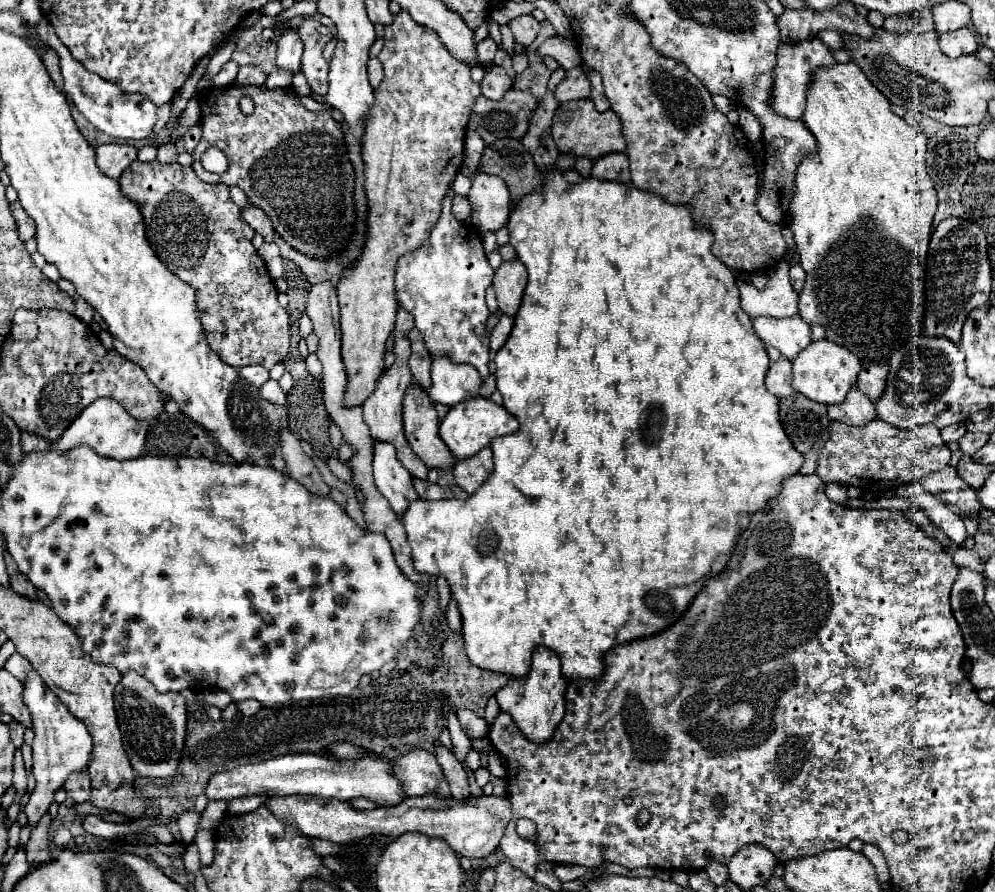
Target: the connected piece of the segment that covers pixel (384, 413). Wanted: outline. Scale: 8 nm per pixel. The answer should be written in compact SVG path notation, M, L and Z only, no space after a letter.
M398 308L396 312L396 326L394 326L394 364L390 368L386 368L382 372L382 376L378 378L378 386L374 388L374 392L366 398L366 402L362 404L364 408L364 422L370 426L370 434L372 438L376 440L382 440L382 442L390 442L396 446L398 450L398 460L404 464L404 468L408 472L412 472L412 476L416 478L426 478L428 474L428 468L426 464L412 452L410 444L406 442L404 438L404 426L402 426L402 400L404 400L404 394L406 390L410 388L412 384L412 376L410 376L410 368L408 368L408 356L410 356L410 344L408 344L408 332L410 328L414 328L414 318L404 310L404 308Z

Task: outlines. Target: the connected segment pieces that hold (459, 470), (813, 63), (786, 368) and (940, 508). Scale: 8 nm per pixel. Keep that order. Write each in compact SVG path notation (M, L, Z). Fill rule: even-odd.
M484 448L470 458L458 460L454 466L454 478L468 494L474 494L486 482L486 478L490 478L492 466L492 450Z
M810 38L802 40L796 44L780 44L778 46L778 64L774 68L774 92L772 92L772 108L786 118L802 118L804 106L806 106L806 94L808 94L808 84L812 84L814 72L818 68L834 66L836 58L832 50L820 40L820 38Z
M780 358L774 362L766 374L766 388L772 392L776 398L786 398L792 396L794 390L790 386L792 382L792 364L786 358Z
M904 484L904 486L898 486L894 490L894 494L898 498L910 498L918 508L922 508L924 514L928 516L928 520L938 530L942 530L954 544L962 546L964 540L968 538L966 536L964 520L956 512L952 512L946 504L942 504L936 496L930 496L930 492L918 492L918 494L914 494L914 484Z

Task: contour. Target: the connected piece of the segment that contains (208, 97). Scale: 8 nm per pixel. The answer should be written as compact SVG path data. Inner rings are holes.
M210 86L198 94L198 100L202 108L202 138L196 150L192 152L192 168L204 182L240 186L246 192L248 200L270 216L274 230L292 248L308 256L326 258L332 252L342 250L348 244L354 226L358 230L356 248L360 250L360 238L366 232L366 194L362 158L358 152L352 150L352 146L346 144L344 128L328 112L310 112L296 98L292 98L292 94L286 94L284 90L262 90L258 86ZM244 96L250 96L254 100L252 114L244 114L238 106ZM210 146L216 146L226 154L228 170L224 174L210 174L202 168L200 158Z

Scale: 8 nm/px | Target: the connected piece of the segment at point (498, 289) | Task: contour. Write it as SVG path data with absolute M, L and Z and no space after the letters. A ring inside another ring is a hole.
M520 260L502 262L500 268L496 270L494 280L492 280L492 288L496 292L498 306L504 314L514 316L516 310L520 308L526 280L528 280L528 274L526 274L526 268Z

